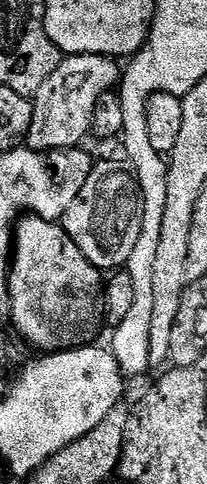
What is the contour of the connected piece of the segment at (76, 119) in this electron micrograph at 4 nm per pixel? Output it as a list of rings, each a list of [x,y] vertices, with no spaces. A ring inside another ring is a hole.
[[[69,54],[61,57],[50,80],[46,80],[46,84],[42,84],[34,95],[34,120],[30,124],[27,149],[63,152],[79,147],[83,143],[80,141],[92,134],[94,108],[98,108],[98,100],[109,94],[121,77],[122,66],[115,58],[101,54]]]

